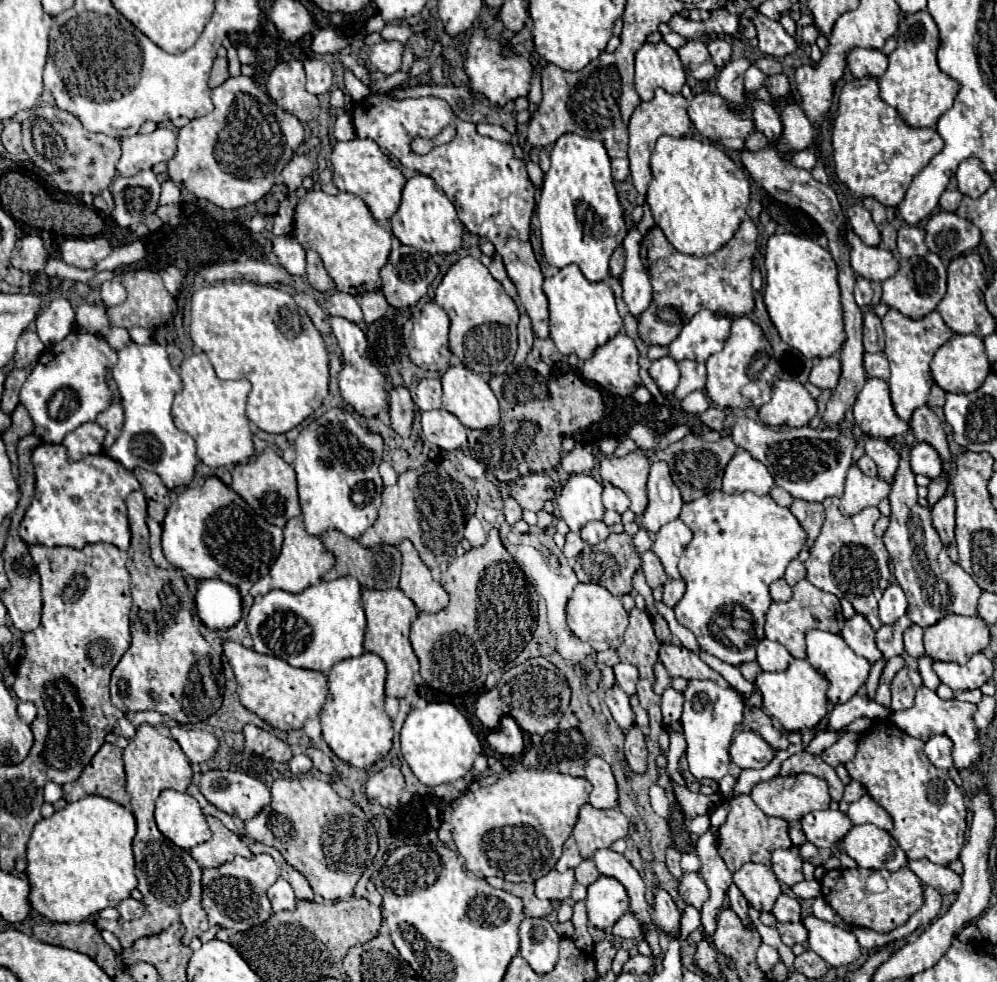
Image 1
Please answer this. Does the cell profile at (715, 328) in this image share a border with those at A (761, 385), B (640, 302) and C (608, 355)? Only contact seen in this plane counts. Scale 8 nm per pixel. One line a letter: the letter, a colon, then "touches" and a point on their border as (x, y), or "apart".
A: touches (723, 343)
B: apart
C: apart

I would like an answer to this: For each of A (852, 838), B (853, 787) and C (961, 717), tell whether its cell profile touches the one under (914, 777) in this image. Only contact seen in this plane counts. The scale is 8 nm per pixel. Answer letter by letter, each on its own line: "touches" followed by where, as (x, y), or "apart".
A: touches (899, 845)
B: touches (860, 783)
C: touches (904, 731)

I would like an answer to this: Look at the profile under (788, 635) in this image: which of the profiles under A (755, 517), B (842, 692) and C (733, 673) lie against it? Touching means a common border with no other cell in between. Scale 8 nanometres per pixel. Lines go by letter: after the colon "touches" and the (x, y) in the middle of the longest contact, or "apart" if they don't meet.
A: touches (765, 619)
B: touches (818, 629)
C: apart

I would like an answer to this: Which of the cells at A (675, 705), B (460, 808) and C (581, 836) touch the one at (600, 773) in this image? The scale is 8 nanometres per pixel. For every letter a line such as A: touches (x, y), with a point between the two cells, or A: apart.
A: apart
B: touches (589, 789)
C: touches (601, 807)

